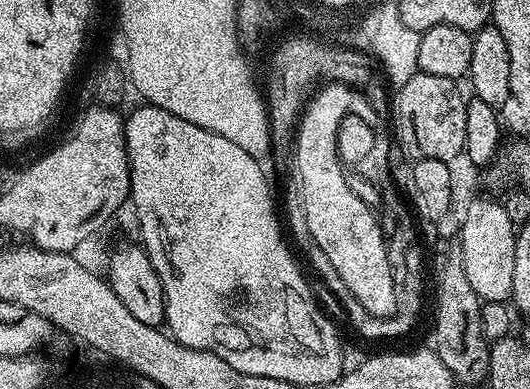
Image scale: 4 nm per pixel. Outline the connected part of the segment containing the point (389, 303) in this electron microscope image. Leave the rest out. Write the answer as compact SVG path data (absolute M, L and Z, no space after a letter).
M328 83L319 88L311 96L311 102L307 104L303 117L299 121L299 129L295 136L295 146L299 149L299 174L305 181L305 196L307 196L307 220L309 220L309 233L317 245L321 245L325 257L329 257L333 269L341 273L349 293L361 301L365 309L376 312L381 316L388 316L392 309L398 308L399 301L395 295L391 295L391 275L387 275L387 259L384 254L389 250L389 243L379 227L379 219L373 207L366 204L358 196L357 192L347 190L350 178L339 179L339 170L333 169L333 151L335 150L334 131L339 124L339 116L346 108L348 94L334 83Z

